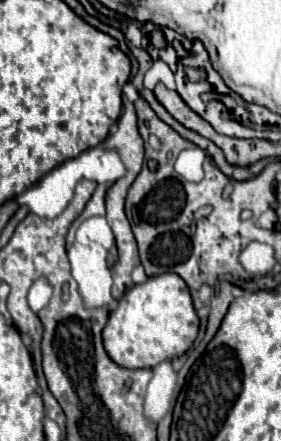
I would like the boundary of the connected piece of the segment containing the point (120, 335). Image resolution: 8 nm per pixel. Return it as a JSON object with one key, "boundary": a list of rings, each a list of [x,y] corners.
{"boundary":[[[160,274],[148,278],[144,284],[136,284],[130,292],[126,292],[120,298],[120,304],[116,310],[110,312],[108,324],[102,330],[102,342],[108,352],[108,356],[122,368],[154,368],[156,364],[164,360],[174,360],[182,356],[196,340],[200,328],[200,320],[192,306],[192,296],[186,286],[186,282],[176,274]]]}

